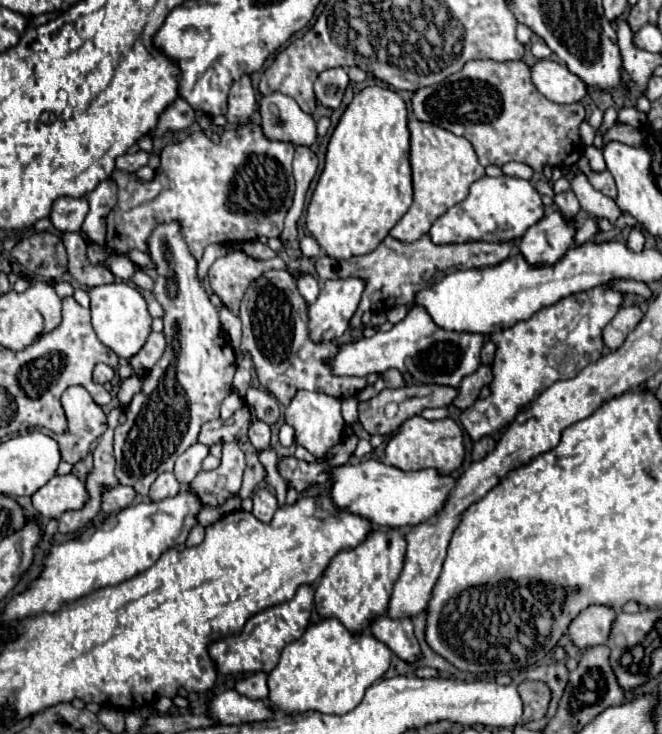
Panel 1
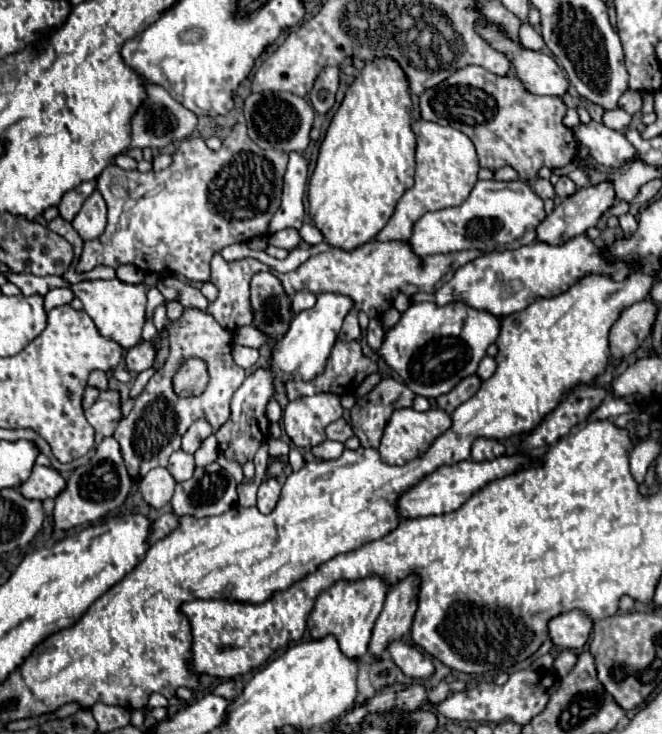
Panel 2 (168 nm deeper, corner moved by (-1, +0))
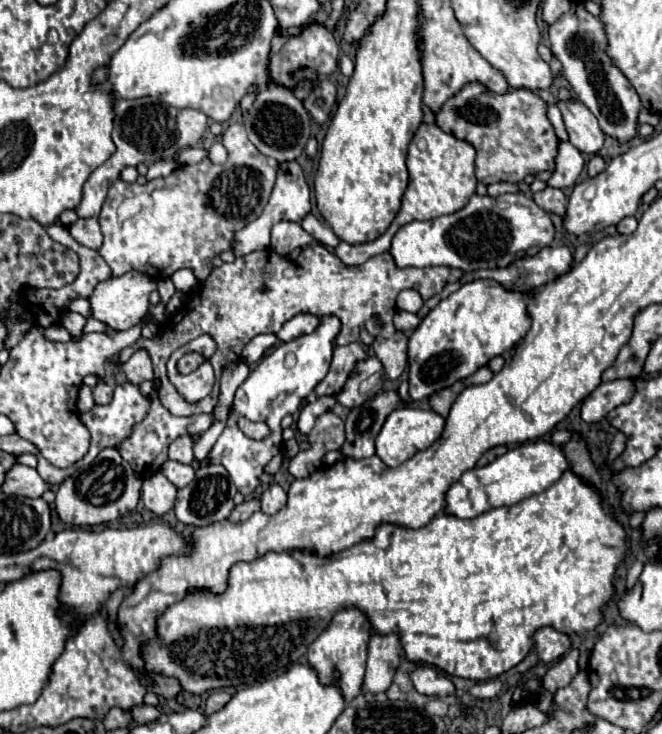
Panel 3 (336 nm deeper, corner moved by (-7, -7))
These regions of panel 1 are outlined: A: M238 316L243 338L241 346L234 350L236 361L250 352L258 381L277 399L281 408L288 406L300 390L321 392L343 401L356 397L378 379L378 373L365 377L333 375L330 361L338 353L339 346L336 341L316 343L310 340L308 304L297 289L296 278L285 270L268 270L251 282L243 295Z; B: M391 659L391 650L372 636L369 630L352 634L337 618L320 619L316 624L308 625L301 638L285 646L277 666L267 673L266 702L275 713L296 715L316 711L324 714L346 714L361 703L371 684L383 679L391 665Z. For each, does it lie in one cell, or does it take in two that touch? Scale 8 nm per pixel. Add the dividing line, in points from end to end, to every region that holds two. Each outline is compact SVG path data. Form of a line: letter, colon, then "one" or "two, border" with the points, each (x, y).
A: one
B: one

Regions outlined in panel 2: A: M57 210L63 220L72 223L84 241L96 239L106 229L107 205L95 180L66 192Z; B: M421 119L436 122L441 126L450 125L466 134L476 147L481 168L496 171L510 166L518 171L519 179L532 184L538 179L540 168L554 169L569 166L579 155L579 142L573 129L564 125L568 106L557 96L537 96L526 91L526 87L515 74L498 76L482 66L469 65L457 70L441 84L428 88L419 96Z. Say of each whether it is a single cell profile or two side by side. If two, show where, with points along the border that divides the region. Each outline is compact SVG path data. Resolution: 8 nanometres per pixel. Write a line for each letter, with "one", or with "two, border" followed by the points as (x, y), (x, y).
A: two, border (96, 189), (83, 202), (77, 214), (71, 220), (72, 222)
B: one

